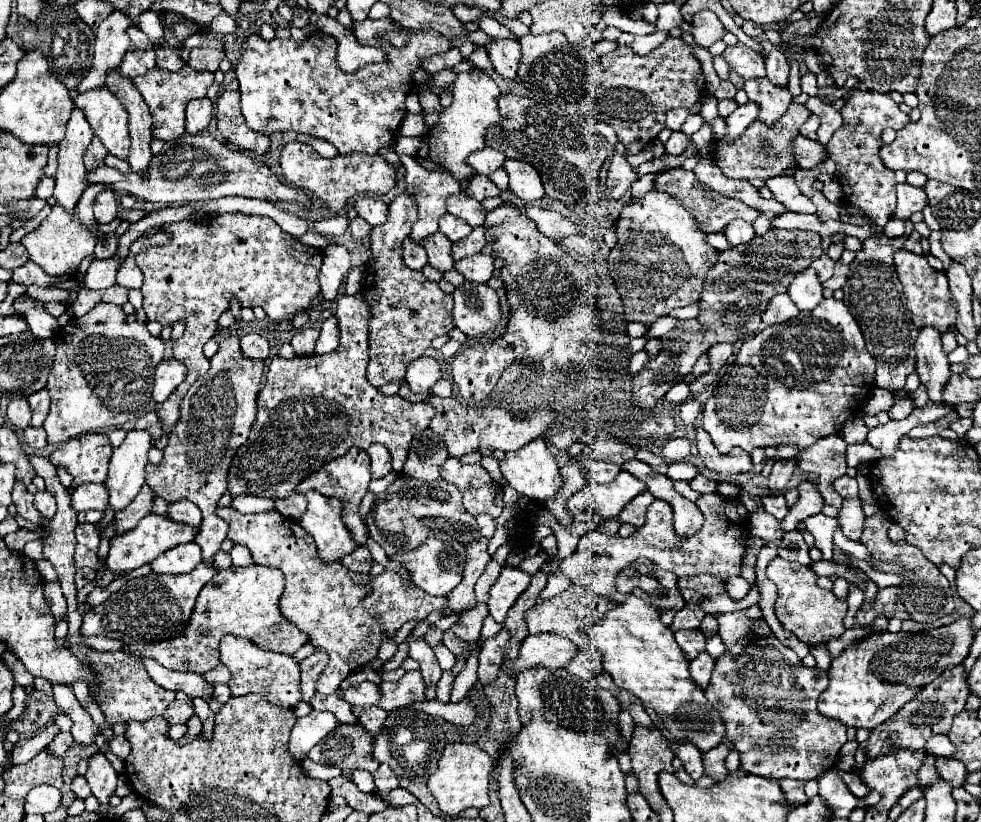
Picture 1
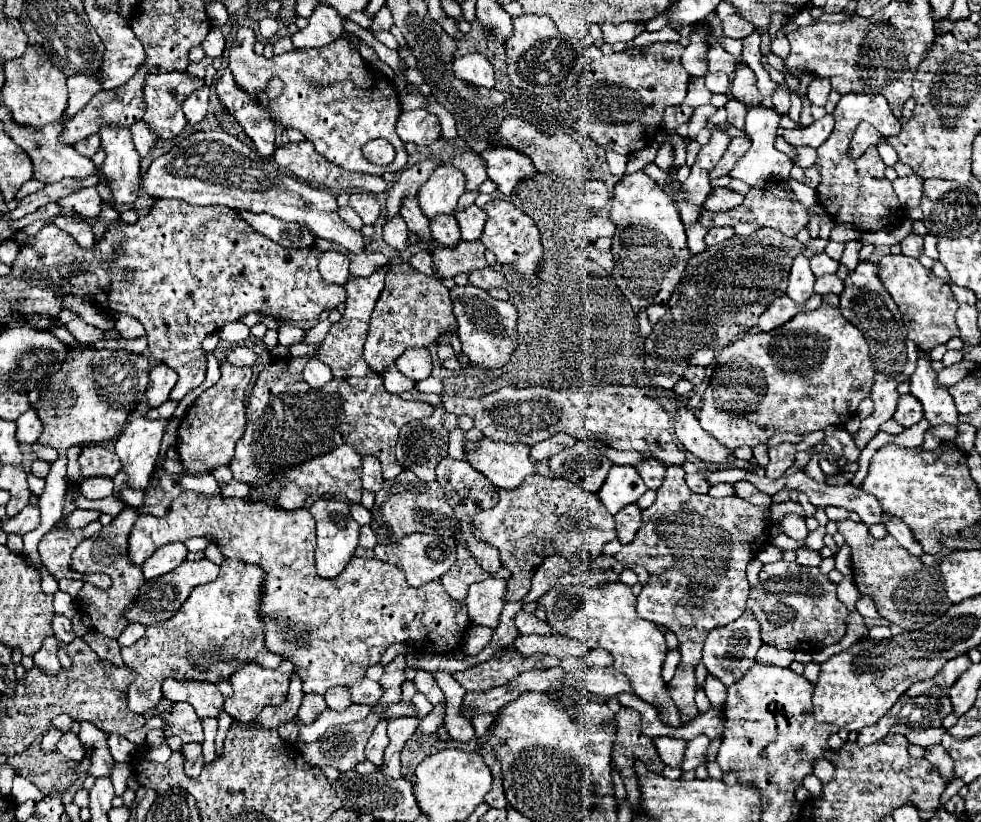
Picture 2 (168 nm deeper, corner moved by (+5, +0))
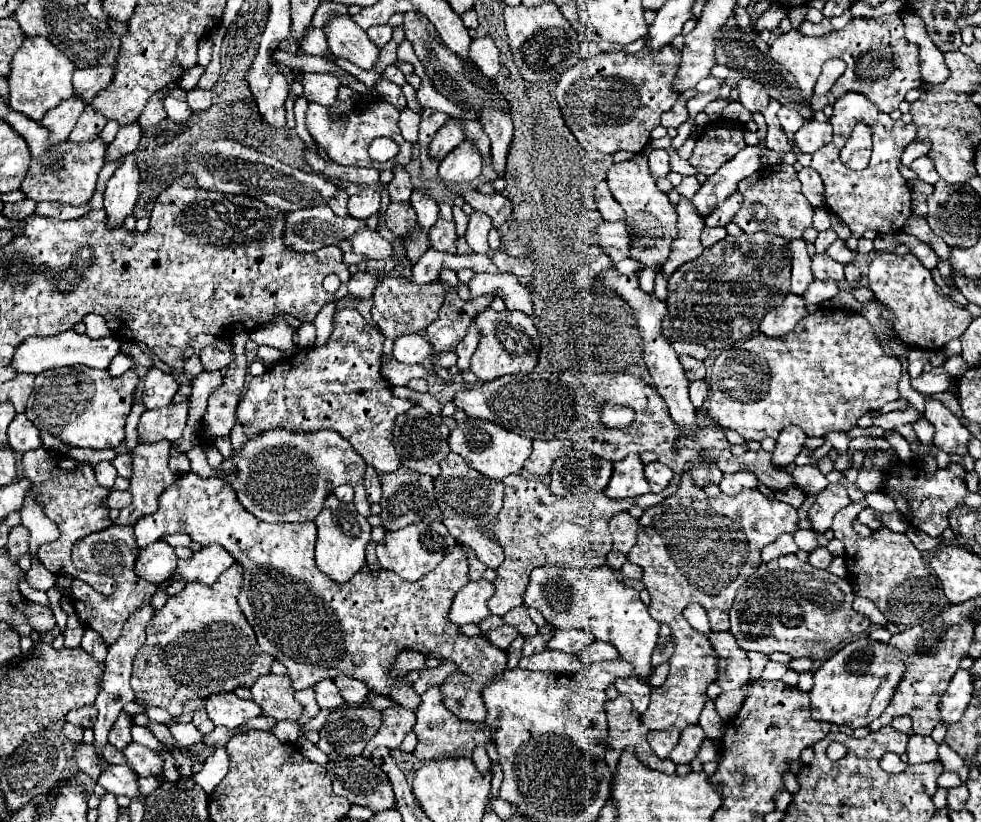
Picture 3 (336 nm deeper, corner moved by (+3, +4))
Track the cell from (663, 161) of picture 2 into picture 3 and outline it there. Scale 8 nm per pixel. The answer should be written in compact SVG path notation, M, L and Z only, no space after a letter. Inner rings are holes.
M655 149L655 151L649 153L649 171L651 171L651 175L655 179L667 177L667 173L671 171L669 169L669 155L667 155L667 151Z

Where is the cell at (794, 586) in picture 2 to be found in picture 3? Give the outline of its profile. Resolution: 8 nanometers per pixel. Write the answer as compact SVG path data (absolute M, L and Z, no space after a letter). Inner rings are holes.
M783 555L769 563L757 567L757 571L745 581L739 589L735 603L729 611L731 619L731 633L735 635L739 647L743 651L759 651L759 653L773 653L781 651L791 655L791 659L809 657L813 661L825 661L833 653L837 653L845 643L865 633L871 625L869 617L857 613L853 605L853 591L849 579L841 579L829 571L821 571L811 567L807 561L799 561L795 555Z

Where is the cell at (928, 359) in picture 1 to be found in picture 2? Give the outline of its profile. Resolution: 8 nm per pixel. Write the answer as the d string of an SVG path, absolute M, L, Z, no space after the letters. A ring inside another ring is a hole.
M919 351L917 359L917 369L909 379L911 383L911 393L921 401L925 419L931 425L941 425L941 423L951 423L959 425L959 413L955 409L953 397L949 395L947 387L937 383L937 371L931 367L931 357L929 351Z

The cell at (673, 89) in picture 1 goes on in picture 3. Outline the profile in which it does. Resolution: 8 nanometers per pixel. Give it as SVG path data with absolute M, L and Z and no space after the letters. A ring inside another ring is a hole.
M671 47L655 51L655 55L649 51L631 55L621 49L599 53L593 59L579 61L579 65L573 65L561 75L559 87L555 87L555 103L565 125L585 149L597 149L605 155L621 149L641 153L651 139L651 131L659 125L661 113L669 111L679 97L671 95L671 79L675 77L677 67L679 53L675 53ZM625 75L629 77L629 83L623 79ZM583 83L589 85L585 87Z

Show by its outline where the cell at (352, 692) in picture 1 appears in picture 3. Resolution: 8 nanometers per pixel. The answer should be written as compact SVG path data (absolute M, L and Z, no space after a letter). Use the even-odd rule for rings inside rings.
M321 679L315 683L315 699L321 709L337 709L343 705L343 697L339 695L339 689L331 679Z

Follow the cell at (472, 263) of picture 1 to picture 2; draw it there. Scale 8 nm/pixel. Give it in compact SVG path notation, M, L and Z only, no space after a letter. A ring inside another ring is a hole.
M491 267L485 269L475 269L469 273L469 281L485 291L489 291L491 287L505 287L505 277L501 271L495 271Z

